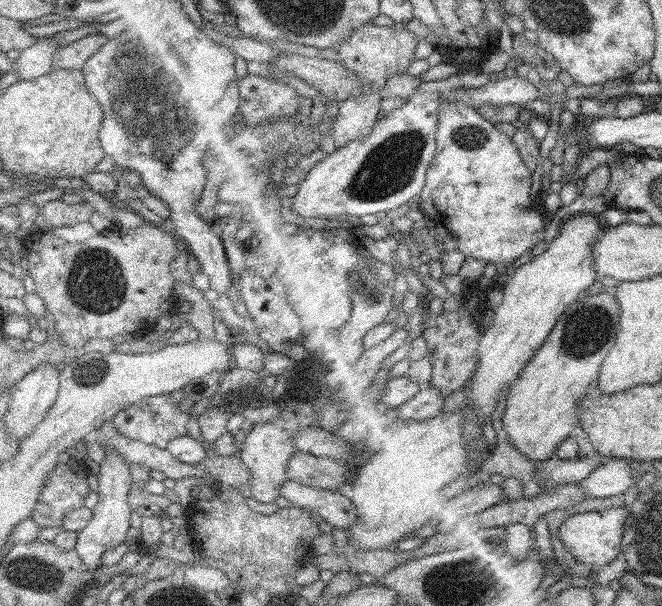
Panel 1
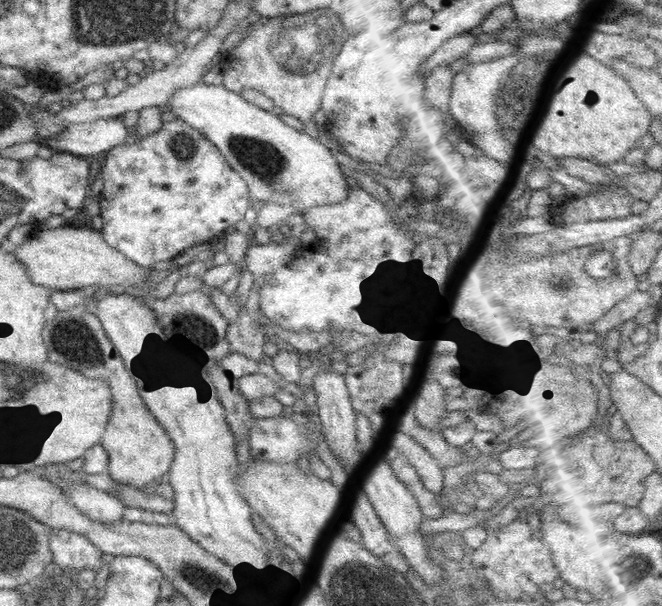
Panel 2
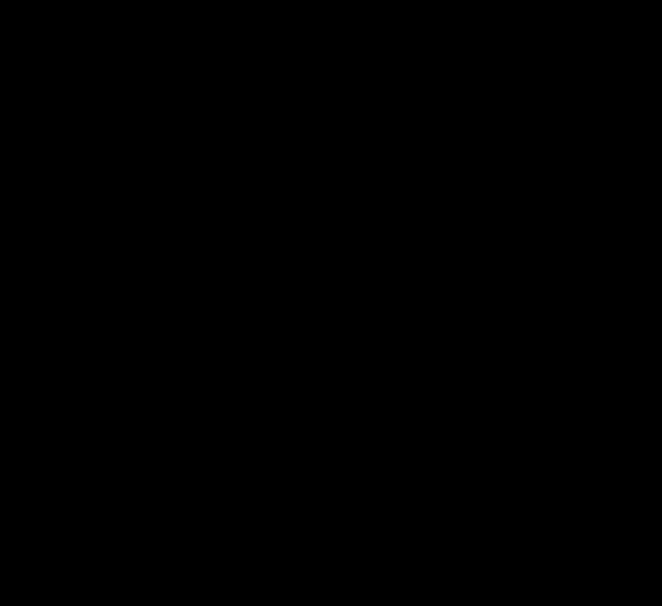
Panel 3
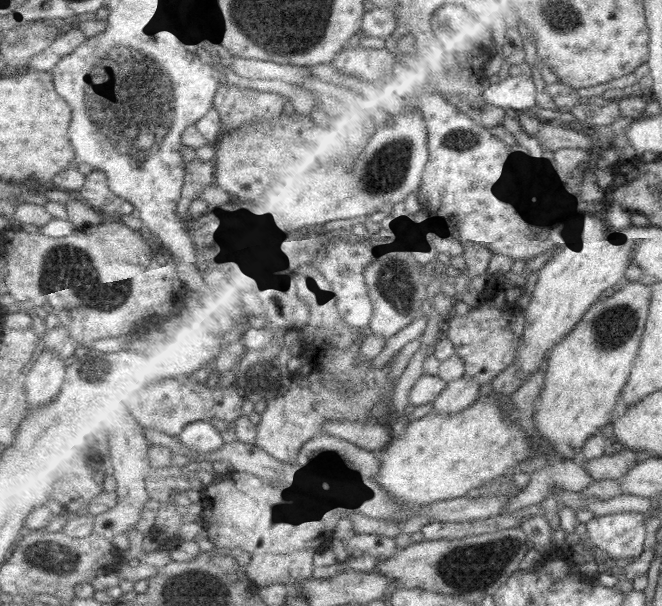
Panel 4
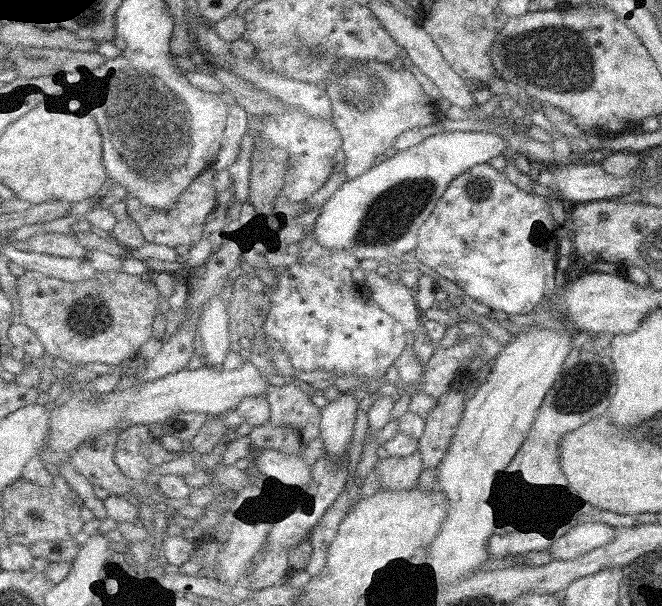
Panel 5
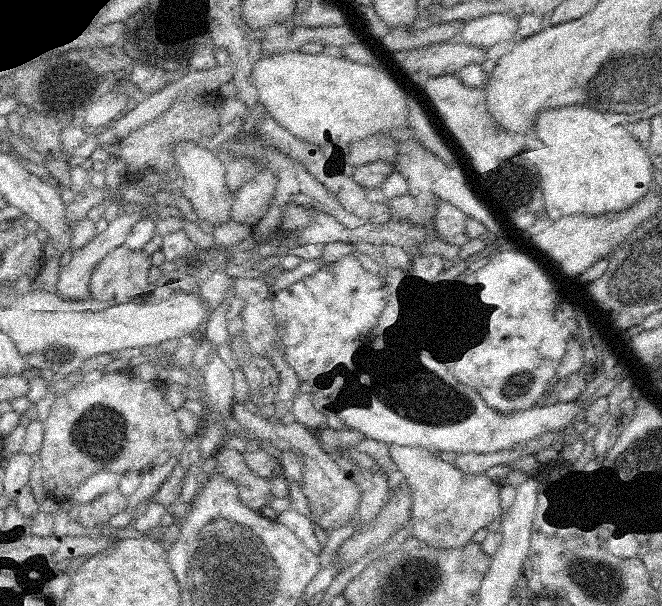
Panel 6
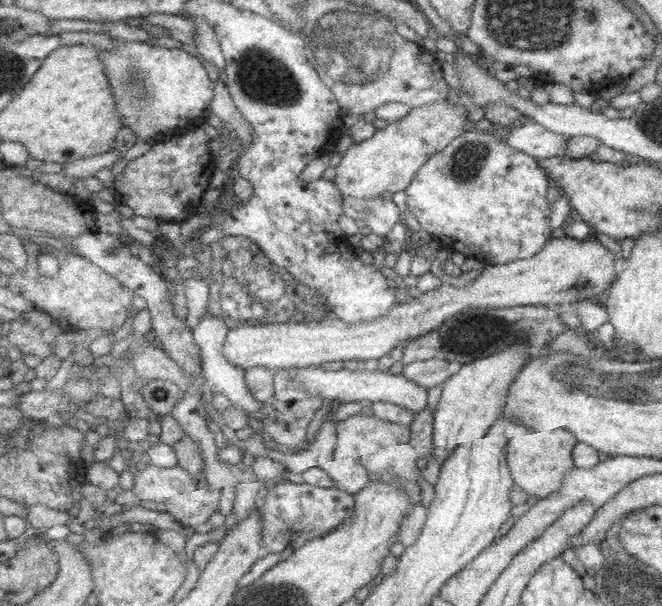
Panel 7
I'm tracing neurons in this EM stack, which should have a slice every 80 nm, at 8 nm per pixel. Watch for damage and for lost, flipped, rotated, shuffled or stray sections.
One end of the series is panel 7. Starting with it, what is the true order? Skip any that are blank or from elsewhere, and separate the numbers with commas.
7, 2, 5, 6, 1, 4

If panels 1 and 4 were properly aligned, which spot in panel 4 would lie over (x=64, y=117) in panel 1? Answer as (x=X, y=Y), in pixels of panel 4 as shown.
(x=38, y=117)

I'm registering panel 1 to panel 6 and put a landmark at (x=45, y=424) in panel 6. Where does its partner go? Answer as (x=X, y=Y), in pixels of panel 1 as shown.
(x=51, y=313)

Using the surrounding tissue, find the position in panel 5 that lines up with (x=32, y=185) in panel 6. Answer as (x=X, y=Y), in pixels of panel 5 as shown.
(x=95, y=571)

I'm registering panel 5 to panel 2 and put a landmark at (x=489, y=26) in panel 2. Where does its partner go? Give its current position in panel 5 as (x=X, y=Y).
(x=187, y=51)

